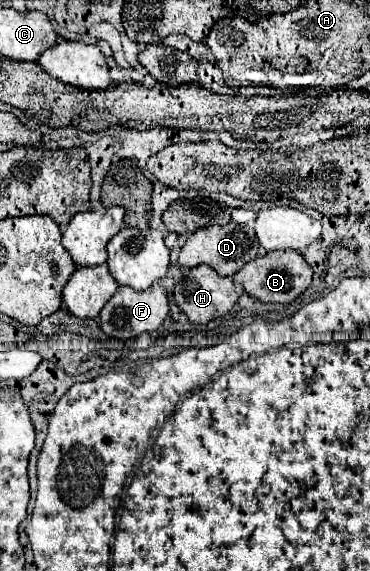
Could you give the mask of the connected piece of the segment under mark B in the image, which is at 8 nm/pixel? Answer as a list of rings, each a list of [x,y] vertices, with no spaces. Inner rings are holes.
[[[270,251],[246,263],[236,275],[234,281],[244,287],[244,293],[262,301],[262,303],[292,303],[300,293],[304,293],[312,283],[312,269],[298,251]]]

